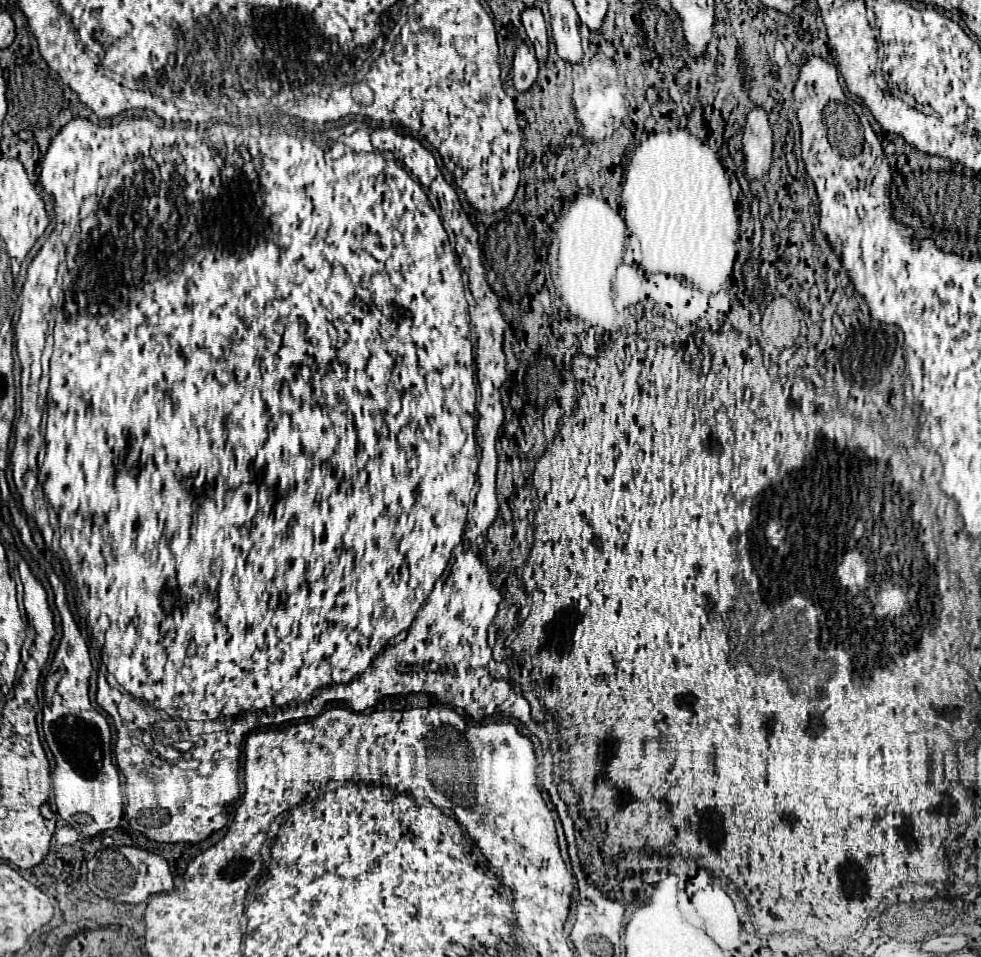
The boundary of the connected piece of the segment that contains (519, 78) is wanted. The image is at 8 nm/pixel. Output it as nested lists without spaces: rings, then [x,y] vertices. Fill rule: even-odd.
[[[520,44],[514,54],[514,66],[512,66],[514,88],[518,92],[526,92],[534,84],[536,74],[538,74],[538,60],[534,50],[526,44]]]

